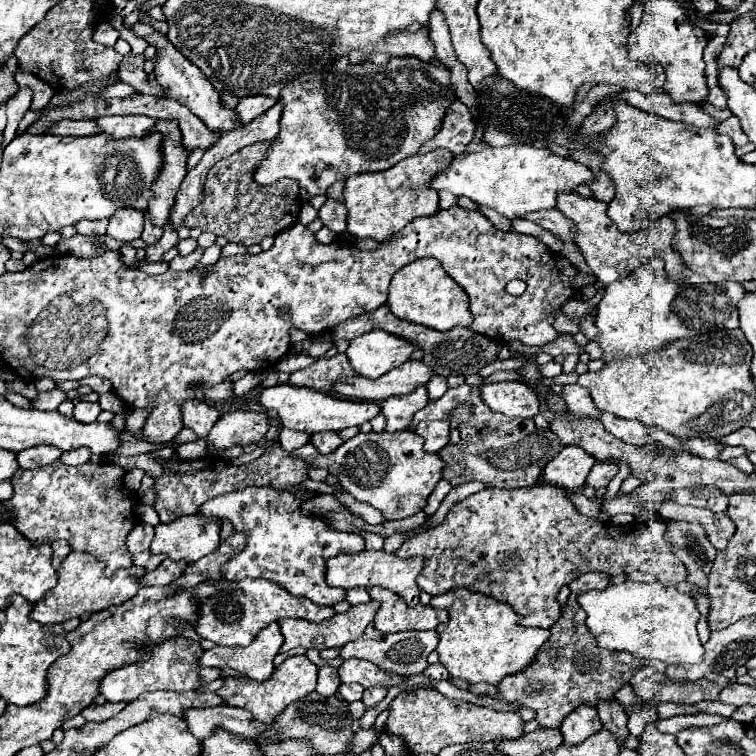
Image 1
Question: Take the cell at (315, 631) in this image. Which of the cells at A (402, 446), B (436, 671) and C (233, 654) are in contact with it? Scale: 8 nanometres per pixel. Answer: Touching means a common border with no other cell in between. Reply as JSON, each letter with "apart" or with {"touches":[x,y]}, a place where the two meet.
{"A":"apart","B":"apart","C":{"touches":[281,634]}}

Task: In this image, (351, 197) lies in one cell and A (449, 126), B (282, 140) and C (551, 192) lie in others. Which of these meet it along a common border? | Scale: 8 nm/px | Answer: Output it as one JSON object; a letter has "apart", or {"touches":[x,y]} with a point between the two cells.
{"A":{"touches":[436,149]},"B":{"touches":[382,170]},"C":{"touches":[437,173]}}

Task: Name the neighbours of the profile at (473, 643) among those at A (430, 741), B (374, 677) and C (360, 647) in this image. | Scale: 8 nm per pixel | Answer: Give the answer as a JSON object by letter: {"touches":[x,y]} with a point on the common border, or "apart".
{"A":"apart","B":"apart","C":{"touches":[437,638]}}

